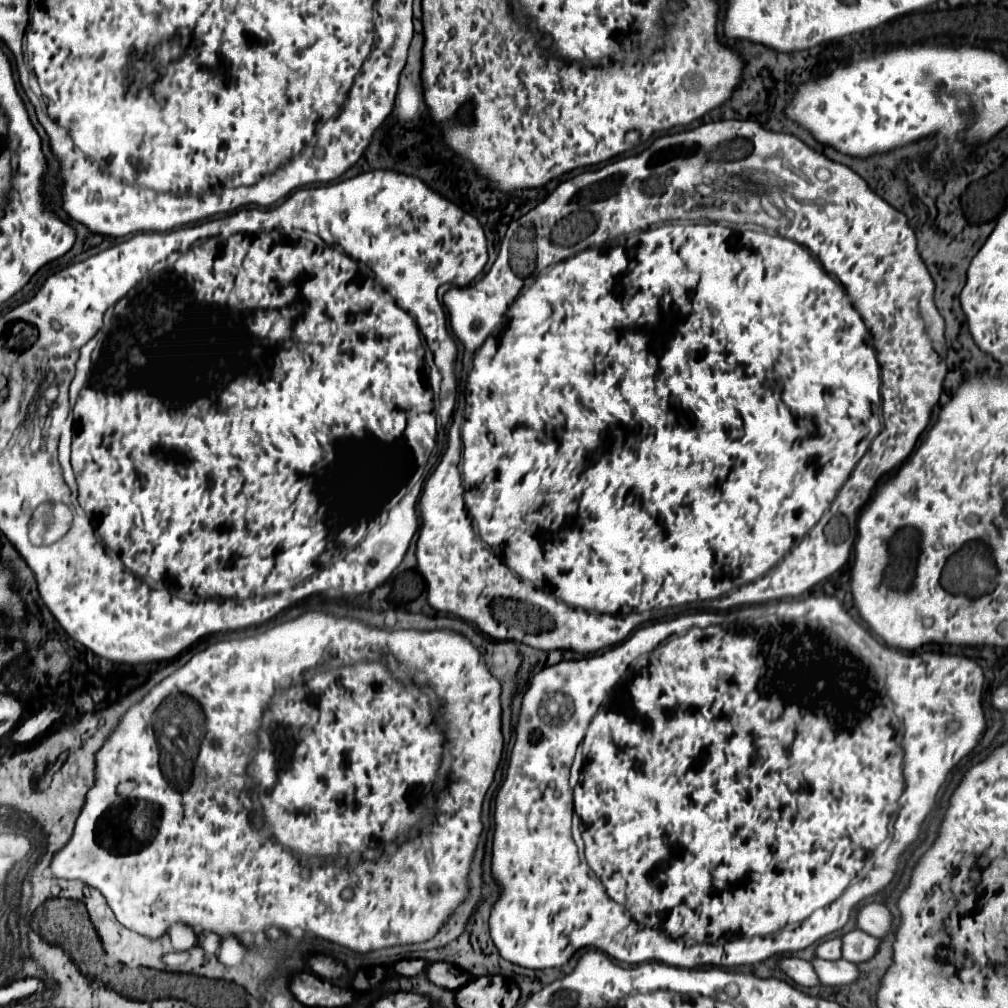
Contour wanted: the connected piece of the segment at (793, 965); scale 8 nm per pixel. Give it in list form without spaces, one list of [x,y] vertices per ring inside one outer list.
[[[783,958],[783,960],[779,962],[779,968],[781,968],[789,978],[793,978],[799,986],[807,986],[807,988],[821,984],[817,972],[815,972],[811,966],[813,966],[811,962],[799,960],[799,958]]]

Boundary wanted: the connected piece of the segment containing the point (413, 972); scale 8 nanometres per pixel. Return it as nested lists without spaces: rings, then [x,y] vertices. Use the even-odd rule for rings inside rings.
[[[401,960],[393,966],[393,970],[401,976],[417,976],[417,974],[423,974],[427,966],[429,966],[427,960]]]

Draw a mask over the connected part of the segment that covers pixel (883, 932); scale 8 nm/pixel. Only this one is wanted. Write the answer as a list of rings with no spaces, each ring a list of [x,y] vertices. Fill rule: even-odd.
[[[877,902],[867,904],[859,910],[857,928],[861,928],[863,932],[875,938],[885,938],[893,930],[893,914],[883,904],[877,904]]]

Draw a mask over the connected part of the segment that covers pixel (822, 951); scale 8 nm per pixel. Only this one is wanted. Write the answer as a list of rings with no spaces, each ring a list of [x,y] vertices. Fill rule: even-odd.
[[[831,938],[819,944],[817,956],[823,960],[839,960],[841,958],[841,938]]]

